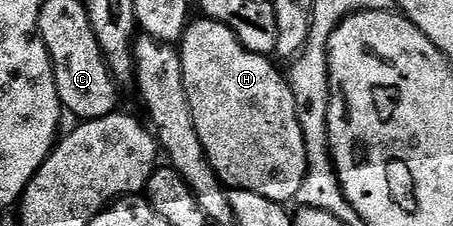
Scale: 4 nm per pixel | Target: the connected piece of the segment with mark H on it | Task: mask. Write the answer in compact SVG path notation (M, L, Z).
M204 16L191 20L186 26L180 42L180 56L184 91L196 123L196 135L200 135L206 158L218 180L230 189L252 191L264 195L264 199L293 202L306 178L306 148L300 119L296 119L296 99L283 70L281 73L269 56L245 49L224 23Z

